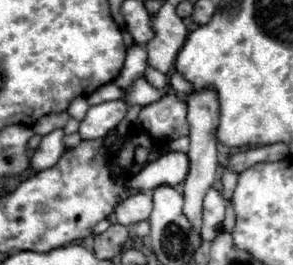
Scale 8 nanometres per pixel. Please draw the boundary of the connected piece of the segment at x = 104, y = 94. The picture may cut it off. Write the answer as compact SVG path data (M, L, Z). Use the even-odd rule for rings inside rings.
M113 82L111 84L105 84L101 88L97 88L91 96L89 96L89 104L97 104L97 102L109 102L109 100L123 100L125 94L119 86L115 86Z

